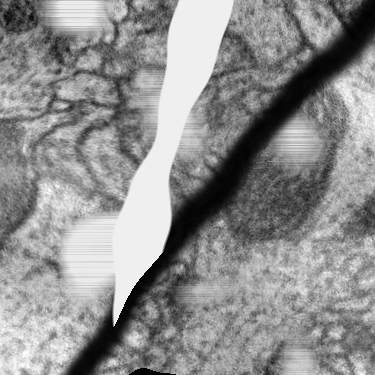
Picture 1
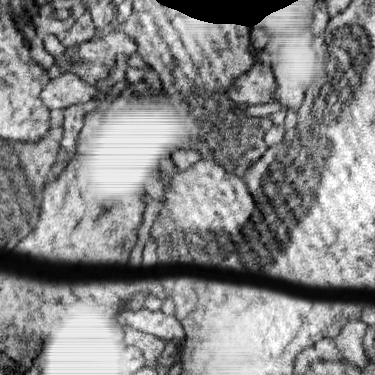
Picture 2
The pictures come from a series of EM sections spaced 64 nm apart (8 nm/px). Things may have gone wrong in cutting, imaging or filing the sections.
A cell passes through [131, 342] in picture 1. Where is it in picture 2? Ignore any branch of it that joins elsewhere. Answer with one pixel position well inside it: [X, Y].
[156, 324]

